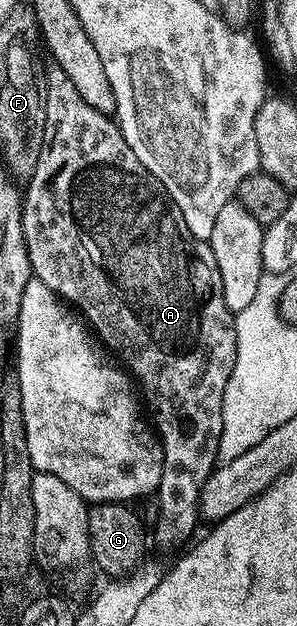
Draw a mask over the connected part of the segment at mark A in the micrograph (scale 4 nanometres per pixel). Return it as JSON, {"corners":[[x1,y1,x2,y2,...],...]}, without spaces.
{"corners":[[53,63,48,64,48,69,42,70,41,84,43,87,43,110,45,111,43,142,41,143,41,151,37,155,37,163,33,167,30,177,26,178,25,192,21,197,23,203,23,238,29,255,31,271,34,280,45,283,45,287,49,287,58,297,63,298,68,305,82,314,95,336,122,362,126,372,137,382,138,388,141,390,142,400,145,402,146,412,149,414,150,424,153,426,159,442,163,444,163,470,161,471,161,483,157,490,159,514,155,517,155,541,161,548,171,549,174,545,181,544,182,541,189,540,188,542,190,542,196,536,196,534,194,535,195,524,200,524,201,521,201,502,205,479,209,479,209,475,215,470,219,461,225,387,229,375,233,375,233,367,237,359,235,314,229,311,229,307,225,307,225,291,221,291,221,271,217,271,217,259,213,259,210,244,197,239,193,235,193,231,189,231,189,227,185,227,185,215,181,215,177,203,173,203,173,199,165,191,163,184,152,173,145,171,141,159,137,159,137,155,133,155,129,143,125,143,125,135,121,135,118,124,108,114,89,107,89,103,85,103,85,99,81,99,77,87,73,87,69,75,65,75,65,71,61,71,61,67,57,67]]}

